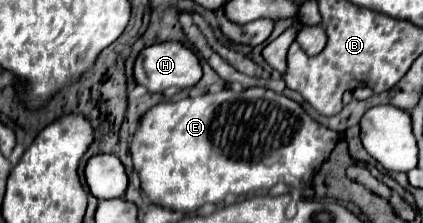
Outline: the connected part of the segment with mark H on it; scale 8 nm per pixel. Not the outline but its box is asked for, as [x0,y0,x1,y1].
[134,41,202,93]

